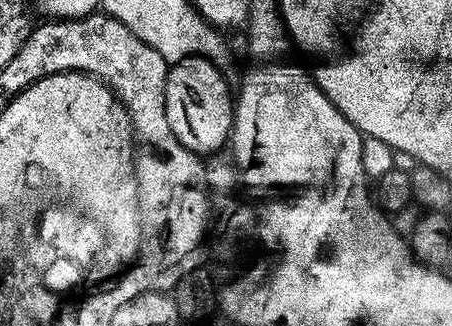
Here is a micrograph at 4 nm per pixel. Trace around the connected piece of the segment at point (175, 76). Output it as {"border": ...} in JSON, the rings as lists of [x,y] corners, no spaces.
{"border":[[[187,58],[170,65],[165,89],[167,122],[173,135],[192,154],[208,156],[224,151],[233,133],[235,94],[219,68],[206,58]]]}

